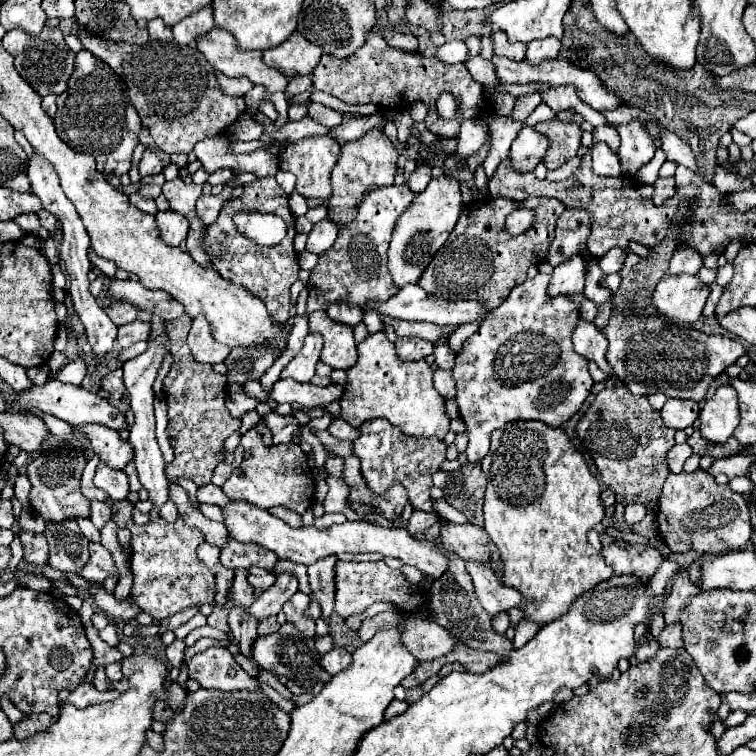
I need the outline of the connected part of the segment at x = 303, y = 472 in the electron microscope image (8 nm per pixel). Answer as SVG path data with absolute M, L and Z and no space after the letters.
M255 429L247 431L243 435L241 445L245 447L245 451L251 451L251 459L243 461L221 487L229 499L245 499L263 509L269 509L275 505L285 505L285 507L297 511L299 515L303 515L313 505L315 483L313 483L313 475L311 475L311 469L307 463L307 455L303 453L303 449L299 445L281 443L281 445L267 447Z

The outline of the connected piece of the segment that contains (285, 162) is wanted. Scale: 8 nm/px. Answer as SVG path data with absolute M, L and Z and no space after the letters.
M305 137L301 141L289 143L281 153L279 153L279 169L289 171L297 177L297 187L295 191L303 195L305 199L309 197L321 197L329 199L331 197L331 185L329 185L329 173L335 167L339 159L341 147L335 139L331 137Z

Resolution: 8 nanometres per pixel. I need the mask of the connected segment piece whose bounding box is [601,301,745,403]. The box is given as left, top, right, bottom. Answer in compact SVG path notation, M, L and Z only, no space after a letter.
M631 301L615 305L609 323L601 329L609 341L605 359L633 395L649 397L653 393L665 393L667 397L679 395L677 399L699 403L705 399L711 381L745 353L745 347L739 341L725 335L707 335L689 327L677 329L677 325L671 325L657 315L643 317L633 313L633 309L635 303Z

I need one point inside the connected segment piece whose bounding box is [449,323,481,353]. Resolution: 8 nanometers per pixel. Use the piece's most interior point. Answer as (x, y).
(456, 340)

